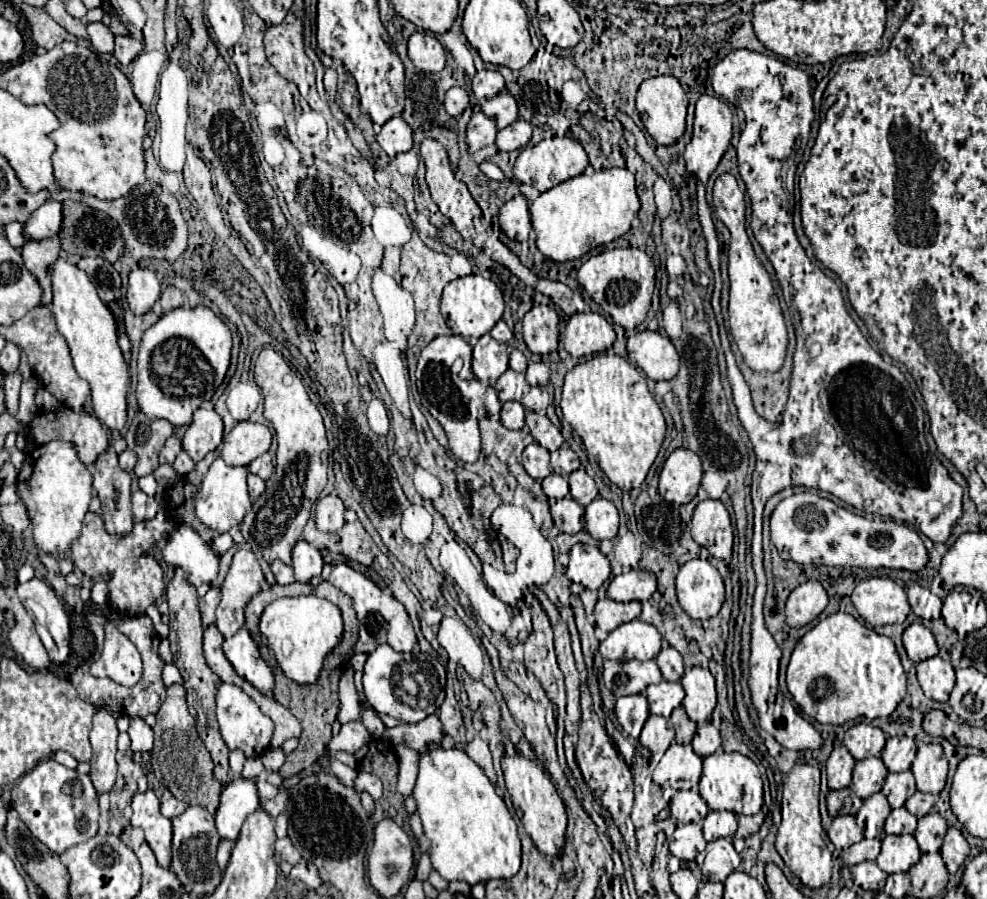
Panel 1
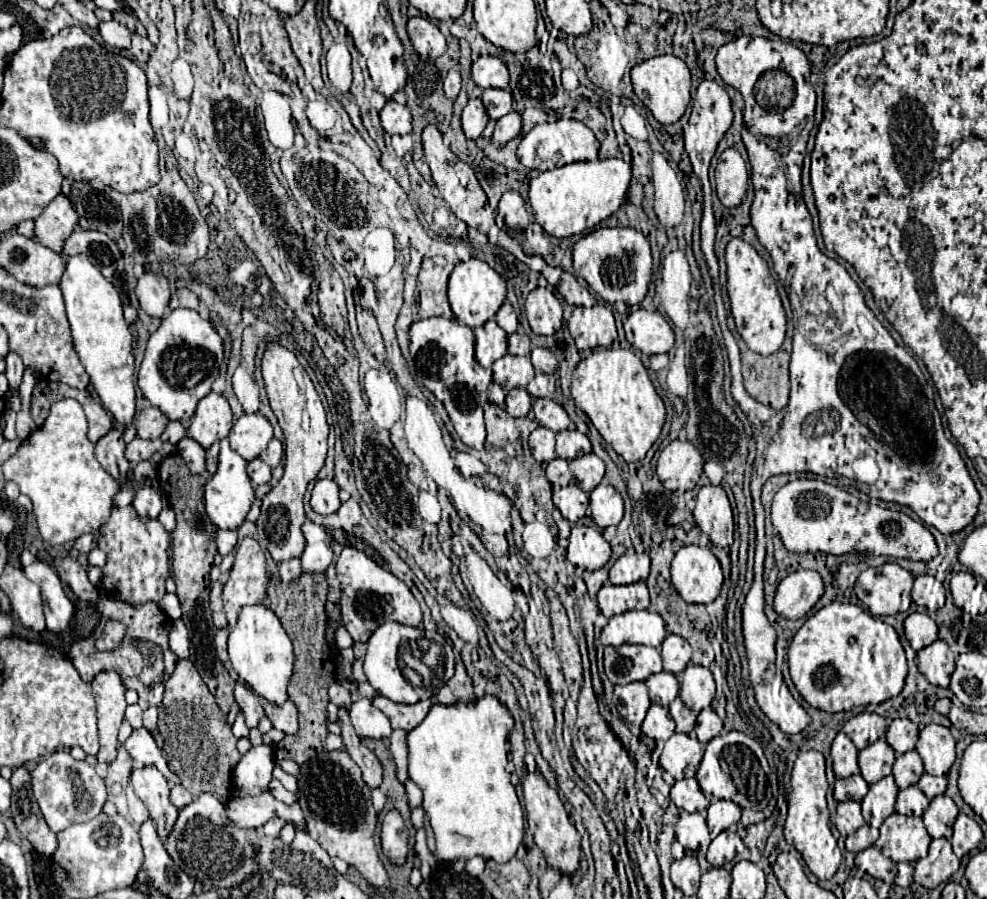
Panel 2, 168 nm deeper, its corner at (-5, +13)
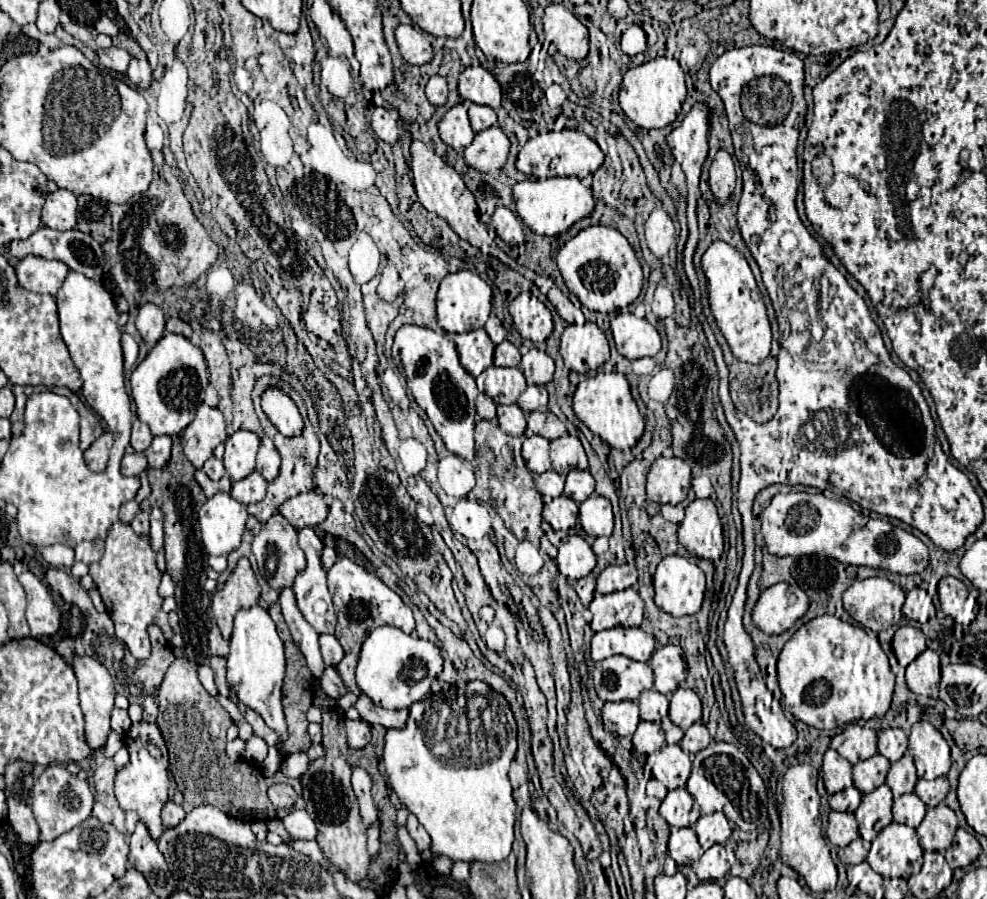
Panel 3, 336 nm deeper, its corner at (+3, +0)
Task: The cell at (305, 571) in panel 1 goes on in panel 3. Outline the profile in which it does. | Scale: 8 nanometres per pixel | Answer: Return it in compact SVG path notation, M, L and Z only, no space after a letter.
M304 528L298 532L298 544L306 554L306 568L294 578L292 590L296 594L298 600L298 608L304 614L304 618L314 626L314 630L318 634L334 634L334 626L336 626L336 614L334 614L334 606L332 606L332 596L326 588L326 570L322 566L320 554L322 554L322 542L316 536L314 528Z

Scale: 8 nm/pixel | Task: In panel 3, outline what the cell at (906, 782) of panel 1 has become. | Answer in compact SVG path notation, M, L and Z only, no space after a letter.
M904 754L898 762L892 764L888 778L886 778L886 784L890 786L894 796L902 796L902 794L912 792L916 782L918 782L918 776L916 776L914 760L912 760L912 756Z

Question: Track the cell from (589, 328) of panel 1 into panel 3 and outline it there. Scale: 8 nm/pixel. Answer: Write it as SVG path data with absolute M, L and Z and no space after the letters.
M594 322L566 326L560 340L560 354L568 370L584 374L600 368L610 358L608 340Z

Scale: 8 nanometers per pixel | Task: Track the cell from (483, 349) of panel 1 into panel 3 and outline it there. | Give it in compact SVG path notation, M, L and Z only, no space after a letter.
M472 330L466 334L458 334L454 342L458 348L460 364L474 378L494 364L494 342L488 340L488 334L484 330Z

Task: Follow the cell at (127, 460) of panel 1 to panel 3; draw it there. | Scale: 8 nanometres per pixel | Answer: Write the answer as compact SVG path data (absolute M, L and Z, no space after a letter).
M132 452L132 454L124 454L124 458L122 458L122 474L124 476L138 476L146 466L148 466L148 462L146 462L144 454Z

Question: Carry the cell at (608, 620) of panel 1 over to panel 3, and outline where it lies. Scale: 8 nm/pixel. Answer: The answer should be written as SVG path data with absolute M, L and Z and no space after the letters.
M634 588L612 594L596 594L590 602L590 612L594 614L590 626L594 632L614 628L614 626L640 626L644 614L644 602Z

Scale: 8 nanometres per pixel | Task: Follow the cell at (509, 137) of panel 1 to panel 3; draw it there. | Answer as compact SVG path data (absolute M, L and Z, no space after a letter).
M500 126L488 128L474 136L474 142L464 150L464 160L480 172L500 170L508 158L510 140Z

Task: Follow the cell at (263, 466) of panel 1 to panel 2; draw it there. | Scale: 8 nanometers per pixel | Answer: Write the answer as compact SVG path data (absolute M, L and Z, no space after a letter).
M272 439L272 441L268 443L268 447L264 449L264 453L260 455L260 459L262 459L266 465L270 465L270 467L274 469L274 467L280 463L282 455L284 455L282 441L280 441L280 439Z

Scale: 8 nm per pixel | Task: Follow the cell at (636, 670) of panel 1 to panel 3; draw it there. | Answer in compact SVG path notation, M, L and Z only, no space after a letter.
M610 656L594 664L592 680L598 696L606 700L638 700L642 690L654 686L650 664L626 656Z

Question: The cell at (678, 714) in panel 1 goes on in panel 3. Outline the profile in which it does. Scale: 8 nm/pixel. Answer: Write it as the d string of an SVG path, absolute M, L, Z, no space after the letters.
M668 716L662 718L662 728L666 732L666 742L668 744L678 744L682 740L682 736L684 736L684 730L680 726L676 726Z

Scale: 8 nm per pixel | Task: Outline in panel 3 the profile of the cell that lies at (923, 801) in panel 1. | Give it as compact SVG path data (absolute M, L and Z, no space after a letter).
M940 778L940 780L918 780L916 788L914 788L914 794L928 806L928 808L934 808L936 804L940 804L946 794L948 794L948 780L946 778Z

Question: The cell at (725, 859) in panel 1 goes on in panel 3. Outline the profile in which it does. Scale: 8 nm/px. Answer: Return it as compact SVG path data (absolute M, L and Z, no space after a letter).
M716 844L708 848L702 858L696 864L696 876L706 882L706 880L720 880L728 874L731 865L735 861L735 854L732 850L727 850L724 846Z

